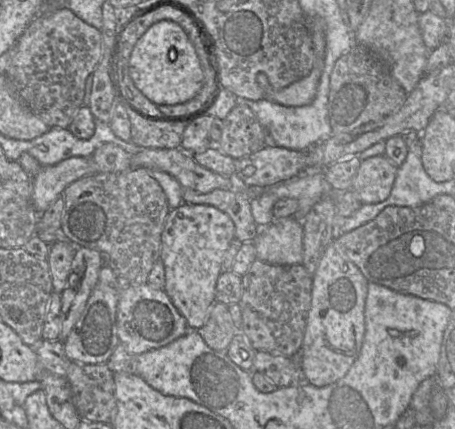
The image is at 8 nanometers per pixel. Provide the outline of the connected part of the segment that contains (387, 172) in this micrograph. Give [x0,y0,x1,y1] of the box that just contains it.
[350,155,398,204]

